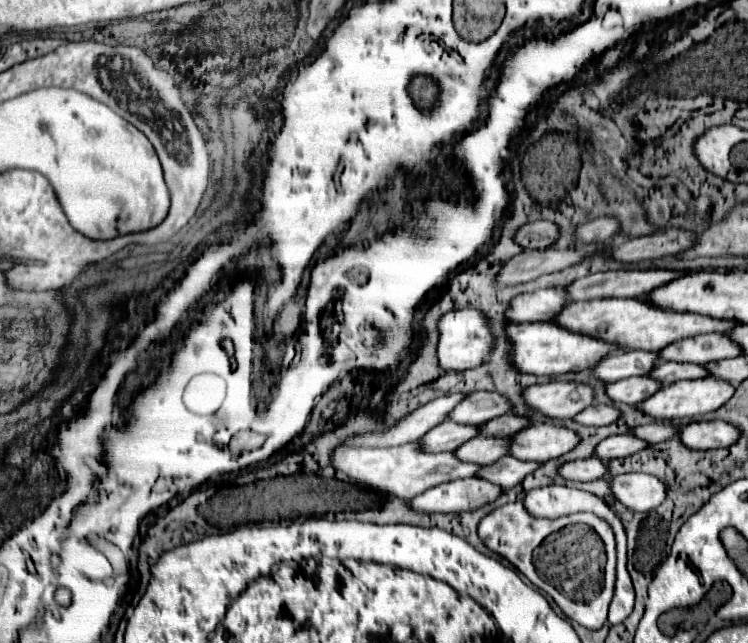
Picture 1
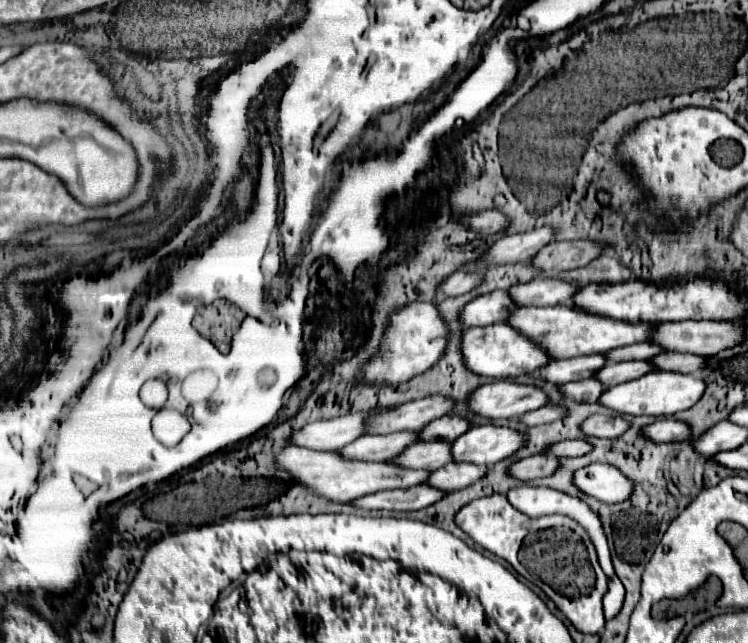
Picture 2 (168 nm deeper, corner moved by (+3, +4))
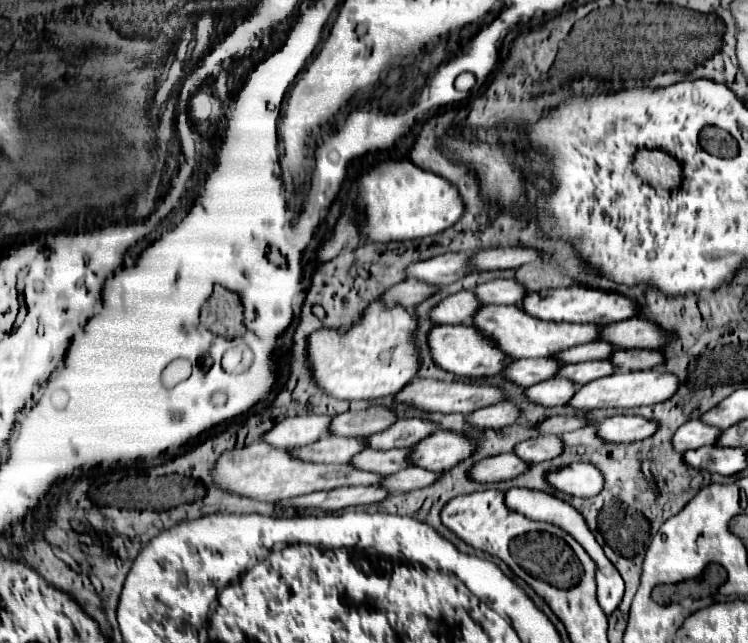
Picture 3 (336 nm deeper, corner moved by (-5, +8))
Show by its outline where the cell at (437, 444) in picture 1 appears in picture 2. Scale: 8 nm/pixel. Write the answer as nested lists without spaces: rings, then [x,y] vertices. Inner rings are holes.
[[[403,431],[399,435],[363,435],[353,443],[337,449],[343,459],[359,459],[359,461],[387,461],[407,445],[415,443],[413,431]]]

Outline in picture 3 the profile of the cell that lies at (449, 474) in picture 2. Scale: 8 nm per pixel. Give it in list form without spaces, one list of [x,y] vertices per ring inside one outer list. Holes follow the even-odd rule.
[[[409,467],[405,471],[397,471],[395,475],[389,475],[389,479],[383,481],[383,487],[387,487],[389,491],[407,493],[413,489],[429,487],[431,483],[435,483],[435,479],[439,479],[439,475],[441,475],[441,471],[427,471],[423,467]]]

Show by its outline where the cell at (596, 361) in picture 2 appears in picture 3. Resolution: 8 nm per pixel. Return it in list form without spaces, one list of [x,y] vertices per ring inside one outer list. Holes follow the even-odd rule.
[[[551,357],[551,359],[515,359],[507,365],[505,375],[523,387],[531,387],[535,383],[553,379],[555,371],[559,371],[559,367],[563,367],[563,365],[557,363],[555,357]]]

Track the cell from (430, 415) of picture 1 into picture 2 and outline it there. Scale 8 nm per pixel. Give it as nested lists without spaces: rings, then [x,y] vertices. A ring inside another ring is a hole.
[[[349,413],[349,415],[341,415],[335,419],[327,419],[327,421],[307,423],[299,431],[293,431],[287,443],[315,449],[315,451],[335,451],[339,447],[345,447],[353,439],[361,437],[359,415],[363,413]]]

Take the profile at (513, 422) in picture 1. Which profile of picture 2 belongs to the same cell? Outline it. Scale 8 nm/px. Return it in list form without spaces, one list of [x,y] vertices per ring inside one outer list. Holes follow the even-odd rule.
[[[443,415],[443,417],[427,423],[423,429],[419,429],[417,441],[447,441],[447,443],[451,443],[451,439],[455,439],[457,435],[467,431],[467,427],[471,427],[471,425],[463,417]]]

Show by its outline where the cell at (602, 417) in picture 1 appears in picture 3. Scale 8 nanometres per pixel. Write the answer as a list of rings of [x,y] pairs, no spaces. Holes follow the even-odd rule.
[[[499,403],[499,405],[489,405],[483,407],[471,415],[467,415],[467,419],[477,425],[477,427],[507,427],[507,425],[515,425],[523,419],[523,411],[515,405],[515,403]]]

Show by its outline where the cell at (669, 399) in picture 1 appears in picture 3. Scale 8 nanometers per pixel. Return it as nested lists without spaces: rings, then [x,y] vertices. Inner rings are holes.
[[[631,371],[631,373],[615,373],[609,377],[601,377],[595,379],[583,387],[579,387],[579,391],[573,395],[573,399],[569,401],[571,407],[575,409],[583,409],[583,411],[591,411],[591,409],[601,409],[601,407],[643,407],[643,405],[657,405],[663,403],[667,399],[671,399],[675,395],[675,391],[679,391],[681,383],[679,377],[667,371]]]

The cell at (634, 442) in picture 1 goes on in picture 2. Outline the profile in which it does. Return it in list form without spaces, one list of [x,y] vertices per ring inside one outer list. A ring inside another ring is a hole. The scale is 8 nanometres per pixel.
[[[573,439],[573,441],[559,441],[549,445],[543,455],[553,455],[557,459],[563,459],[563,457],[579,457],[585,455],[587,451],[591,451],[589,443],[585,443],[583,439]]]

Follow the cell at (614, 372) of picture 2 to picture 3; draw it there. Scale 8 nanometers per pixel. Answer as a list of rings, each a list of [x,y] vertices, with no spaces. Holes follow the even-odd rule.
[[[585,361],[585,363],[575,363],[575,365],[563,365],[559,371],[561,377],[567,377],[567,379],[575,381],[577,385],[591,383],[591,381],[595,381],[599,377],[607,377],[611,373],[615,373],[615,367],[609,361]]]

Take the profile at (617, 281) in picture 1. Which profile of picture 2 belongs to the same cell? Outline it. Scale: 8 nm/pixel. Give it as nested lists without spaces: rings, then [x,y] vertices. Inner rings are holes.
[[[545,277],[545,279],[533,279],[523,285],[513,285],[507,289],[507,293],[515,305],[551,307],[571,303],[571,295],[575,295],[577,289],[579,289],[577,285]]]

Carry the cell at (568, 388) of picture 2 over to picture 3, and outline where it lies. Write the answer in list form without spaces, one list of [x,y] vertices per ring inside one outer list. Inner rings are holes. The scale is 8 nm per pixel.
[[[553,377],[549,381],[541,381],[537,385],[531,385],[529,389],[525,389],[525,395],[539,405],[567,405],[567,399],[571,399],[571,395],[575,395],[575,391],[579,389],[577,383],[571,383],[569,379],[559,379]]]

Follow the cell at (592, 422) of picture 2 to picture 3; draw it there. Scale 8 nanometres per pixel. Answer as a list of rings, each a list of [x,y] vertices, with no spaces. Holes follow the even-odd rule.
[[[557,415],[557,417],[549,417],[539,425],[539,433],[555,433],[555,435],[563,435],[567,431],[575,431],[579,427],[583,427],[583,423],[587,423],[585,417],[575,417],[575,415]]]

